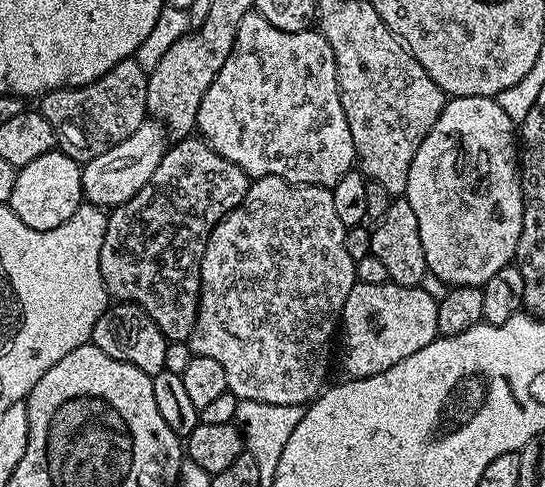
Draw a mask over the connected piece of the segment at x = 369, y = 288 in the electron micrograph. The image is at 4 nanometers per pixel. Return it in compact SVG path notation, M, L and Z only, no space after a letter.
M357 283L353 291L349 291L349 299L345 299L345 307L341 318L341 341L343 337L343 369L348 378L368 377L381 371L389 371L393 363L401 363L401 359L409 359L409 355L421 351L421 347L429 347L435 338L440 336L437 327L437 307L433 295L429 295L420 287L408 287L388 283Z

